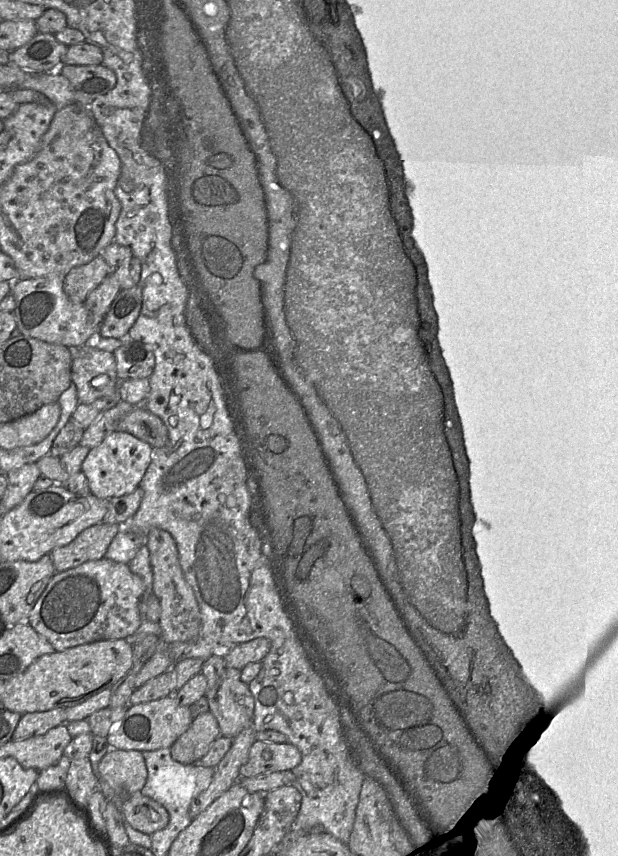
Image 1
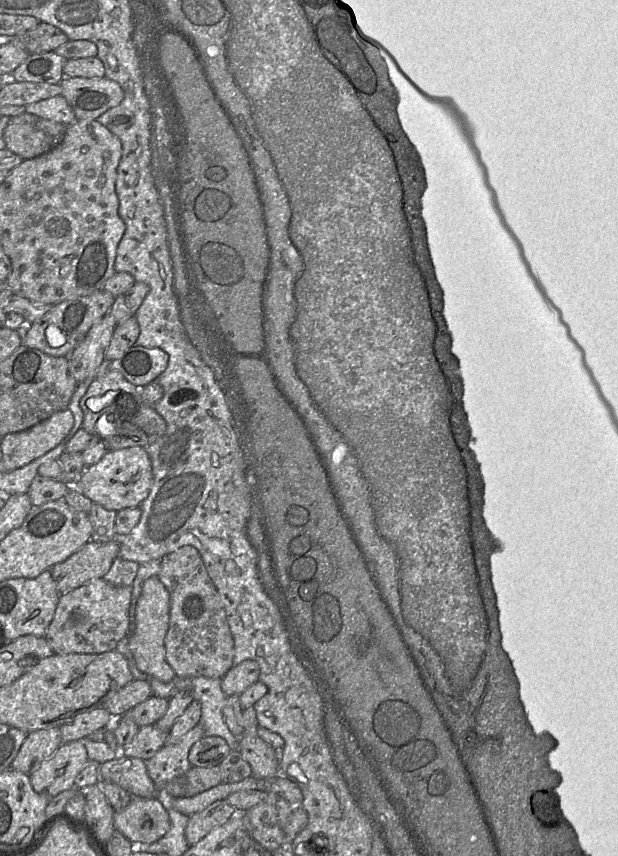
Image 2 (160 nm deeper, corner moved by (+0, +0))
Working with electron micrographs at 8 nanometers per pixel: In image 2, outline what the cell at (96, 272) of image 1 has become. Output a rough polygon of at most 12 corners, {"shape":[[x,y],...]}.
{"shape":[[105,289],[65,300],[28,325],[24,345],[69,357],[110,314]]}

